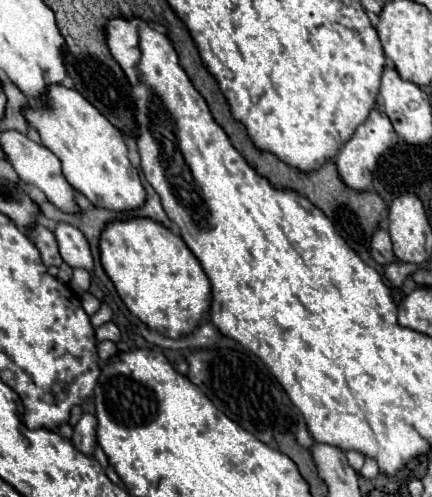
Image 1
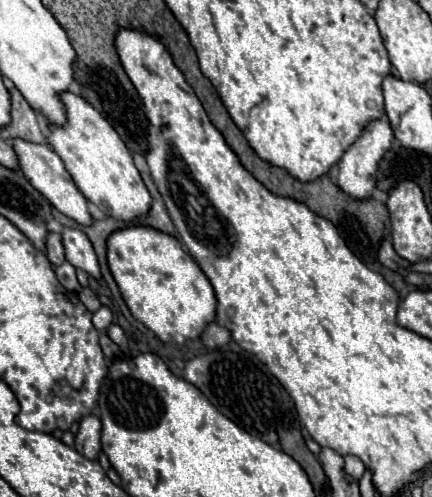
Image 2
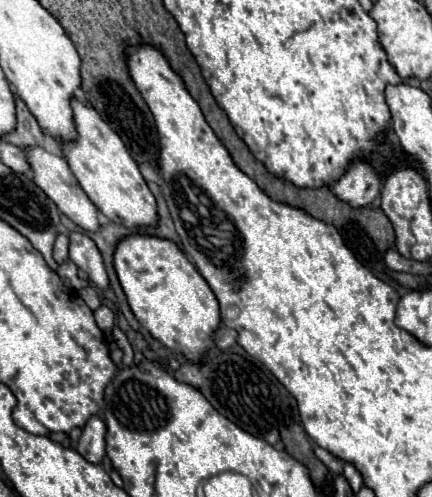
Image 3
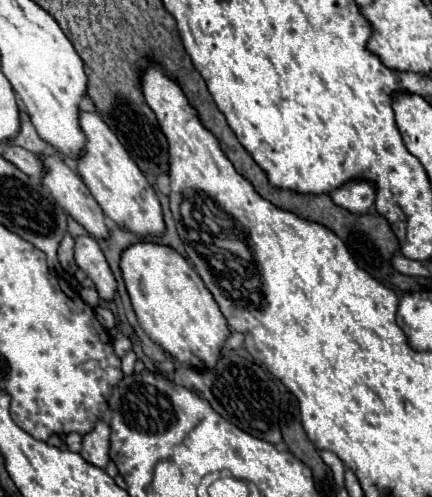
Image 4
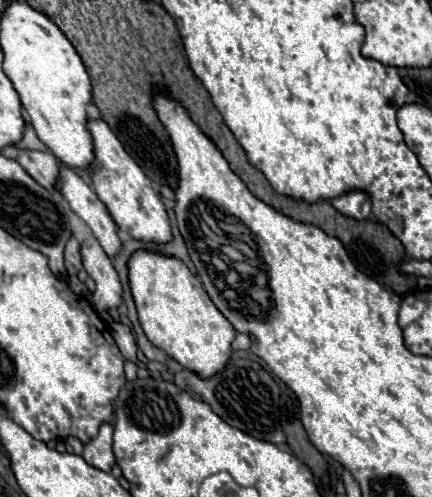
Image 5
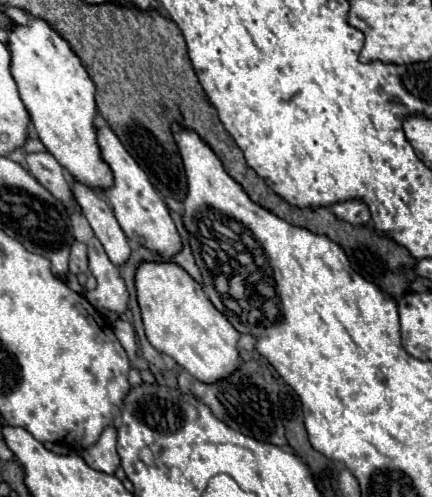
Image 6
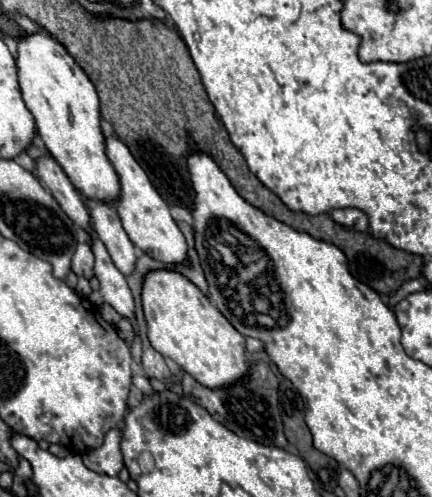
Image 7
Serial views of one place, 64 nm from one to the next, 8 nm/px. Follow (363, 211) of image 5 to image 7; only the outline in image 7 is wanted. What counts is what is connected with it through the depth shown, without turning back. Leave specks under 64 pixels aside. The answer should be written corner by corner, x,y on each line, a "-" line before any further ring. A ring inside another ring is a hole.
346,208
346,210
332,210
330,212
330,218
340,224
340,226
346,226
350,230
356,230
356,232
368,232
368,218
362,210
356,210
356,208

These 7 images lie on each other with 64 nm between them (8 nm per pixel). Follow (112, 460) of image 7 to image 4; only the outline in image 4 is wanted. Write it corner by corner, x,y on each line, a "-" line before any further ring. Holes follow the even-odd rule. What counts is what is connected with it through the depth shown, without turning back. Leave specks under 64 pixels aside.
98,420
94,430
84,436
80,456
98,468
106,468
106,464
110,460
108,450
110,450
110,426
108,426
108,422

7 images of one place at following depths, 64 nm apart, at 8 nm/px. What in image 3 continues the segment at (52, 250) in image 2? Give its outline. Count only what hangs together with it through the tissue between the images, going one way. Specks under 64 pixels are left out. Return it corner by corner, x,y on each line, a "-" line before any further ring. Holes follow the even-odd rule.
62,232
58,238
56,238
56,244
54,244
54,260
58,264
64,264
68,262
68,234

